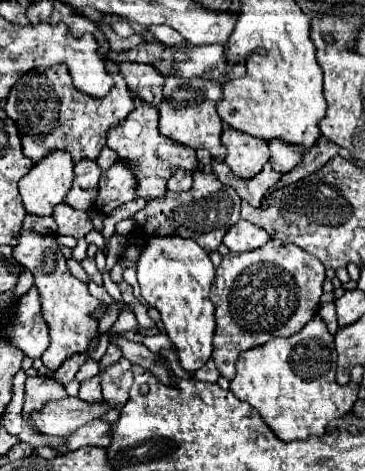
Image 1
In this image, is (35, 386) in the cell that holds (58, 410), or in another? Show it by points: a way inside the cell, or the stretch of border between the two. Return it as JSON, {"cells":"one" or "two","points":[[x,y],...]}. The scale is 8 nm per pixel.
{"cells":"two","points":[[38,431],[36,424],[33,424],[32,415],[34,413],[40,412],[50,401],[69,398]]}

